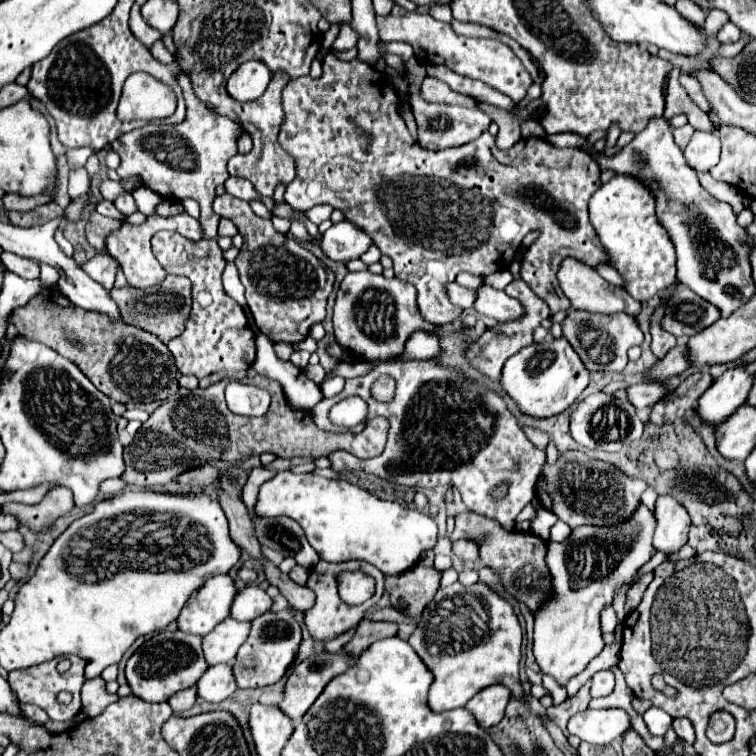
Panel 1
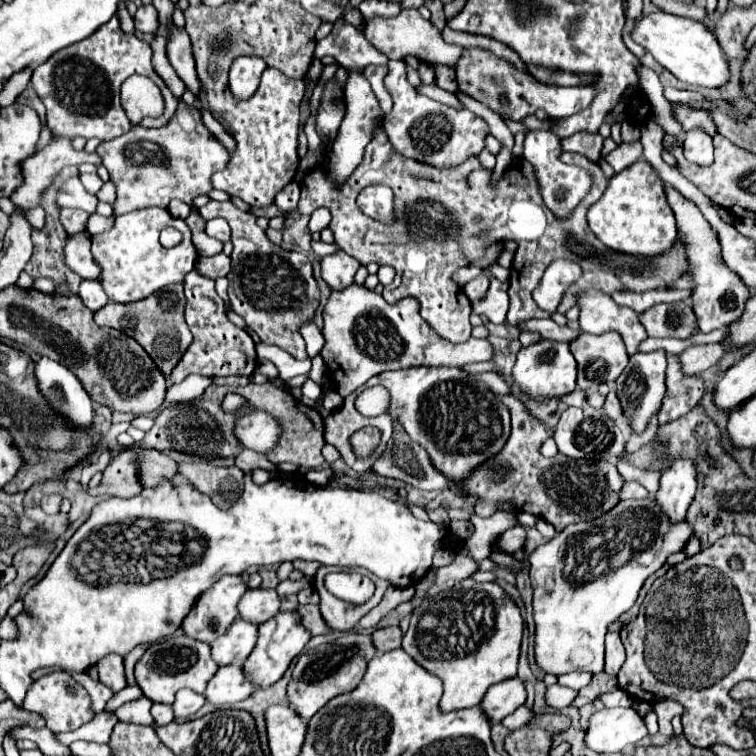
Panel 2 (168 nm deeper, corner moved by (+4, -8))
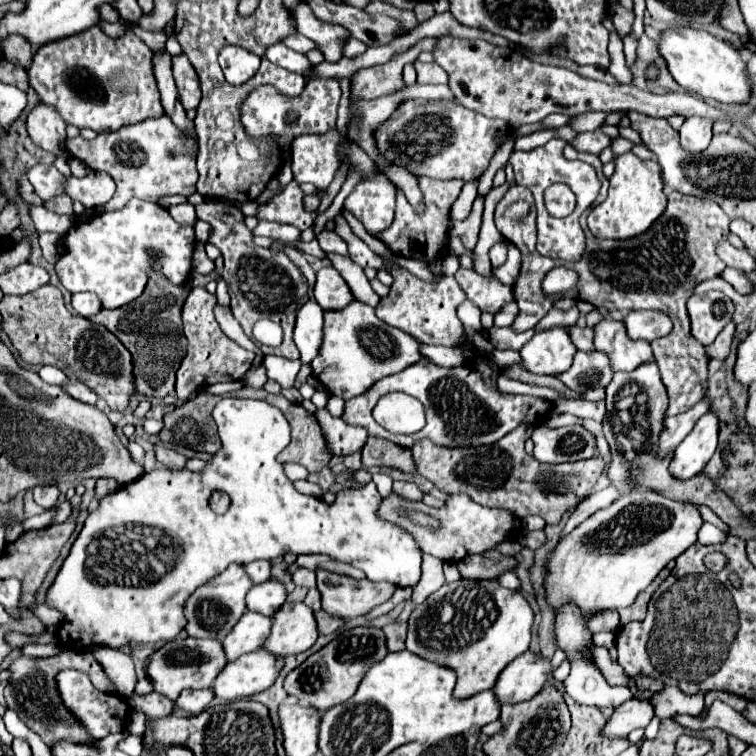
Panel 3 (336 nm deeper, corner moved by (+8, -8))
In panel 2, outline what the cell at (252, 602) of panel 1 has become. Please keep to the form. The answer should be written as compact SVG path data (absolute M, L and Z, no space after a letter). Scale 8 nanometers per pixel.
M249 588L239 600L239 616L247 622L263 624L279 612L279 596L275 590Z

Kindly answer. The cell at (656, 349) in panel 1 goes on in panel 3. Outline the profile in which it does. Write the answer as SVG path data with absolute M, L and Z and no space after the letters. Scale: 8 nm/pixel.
M655 362L643 364L633 372L617 372L611 384L607 386L605 402L607 402L607 416L603 420L603 434L609 442L613 458L607 476L617 490L619 486L623 486L623 482L635 482L635 488L649 488L671 500L703 504L711 508L729 528L743 526L743 522L747 522L747 518L739 514L735 502L727 498L723 490L715 490L715 484L703 472L689 480L671 478L669 472L671 458L663 458L663 462L655 458L655 442L659 442L659 430L663 430L663 420L667 412L667 392Z

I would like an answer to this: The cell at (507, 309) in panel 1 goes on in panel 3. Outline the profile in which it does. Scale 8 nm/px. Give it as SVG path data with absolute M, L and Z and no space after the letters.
M571 326L571 340L583 352L593 352L595 350L595 346L593 346L593 330L591 328Z

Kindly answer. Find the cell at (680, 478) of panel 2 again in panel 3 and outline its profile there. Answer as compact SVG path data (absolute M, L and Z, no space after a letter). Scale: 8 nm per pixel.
M717 412L703 414L691 434L677 446L675 458L671 462L671 474L675 478L693 478L703 470L703 466L715 454L719 436L719 416Z

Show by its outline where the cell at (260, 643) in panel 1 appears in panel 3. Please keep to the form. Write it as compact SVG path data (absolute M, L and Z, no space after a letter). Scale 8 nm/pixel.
M285 602L273 616L273 628L265 642L265 650L285 658L309 650L317 636L313 610L303 602Z

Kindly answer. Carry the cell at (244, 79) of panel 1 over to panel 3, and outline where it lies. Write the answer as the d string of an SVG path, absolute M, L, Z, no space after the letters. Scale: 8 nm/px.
M223 46L219 52L219 64L229 84L239 86L247 82L259 70L261 58L241 46Z

